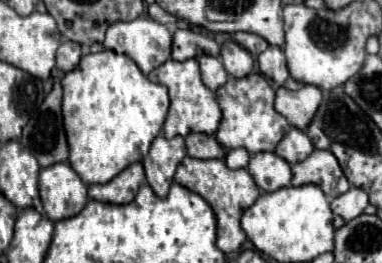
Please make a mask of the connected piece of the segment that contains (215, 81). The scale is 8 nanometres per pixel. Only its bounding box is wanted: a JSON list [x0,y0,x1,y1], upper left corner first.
[197,55,227,91]

